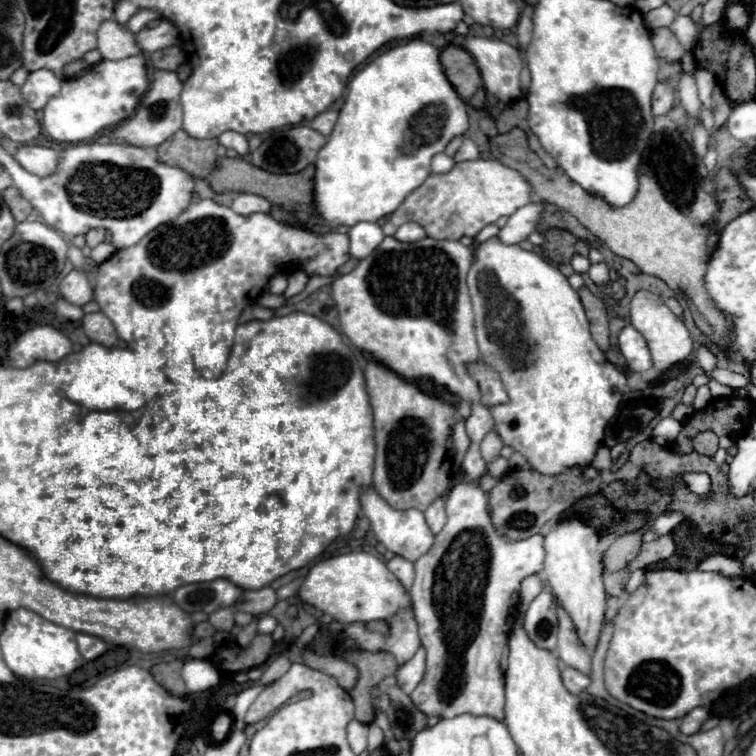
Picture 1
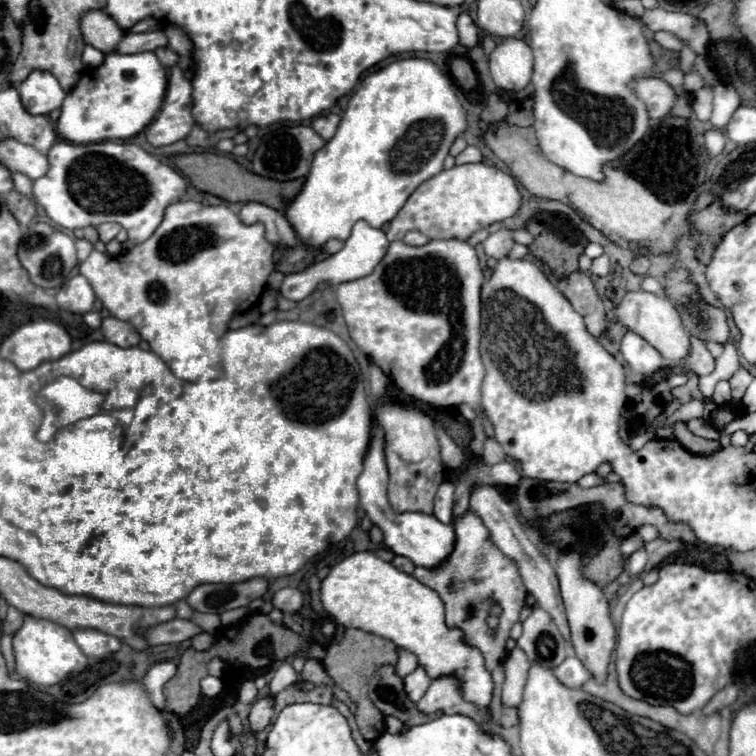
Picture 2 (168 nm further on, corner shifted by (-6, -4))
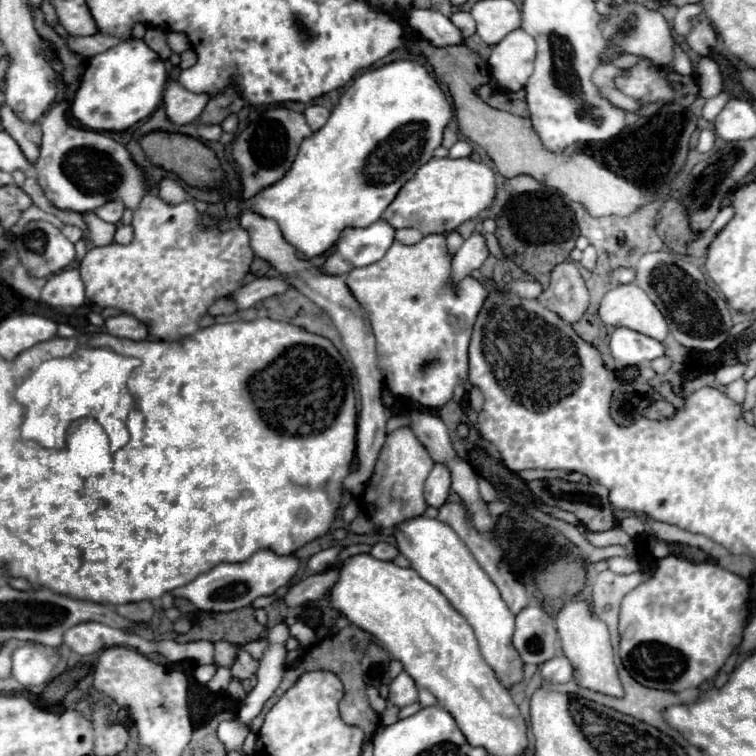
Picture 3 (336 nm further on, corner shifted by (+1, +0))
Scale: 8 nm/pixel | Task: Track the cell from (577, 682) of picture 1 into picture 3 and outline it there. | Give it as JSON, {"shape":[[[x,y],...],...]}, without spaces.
{"shape":[[[557,656],[541,666],[541,678],[551,684],[563,684],[573,678],[573,668],[565,656]]]}

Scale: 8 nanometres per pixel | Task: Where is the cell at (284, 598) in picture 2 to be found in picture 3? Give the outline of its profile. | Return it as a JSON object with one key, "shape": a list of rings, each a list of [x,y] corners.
{"shape":[[[331,568],[321,574],[313,574],[305,578],[303,582],[289,588],[285,600],[289,606],[299,606],[309,600],[321,600],[329,594],[329,590],[335,586],[335,580],[339,578],[339,568]]]}

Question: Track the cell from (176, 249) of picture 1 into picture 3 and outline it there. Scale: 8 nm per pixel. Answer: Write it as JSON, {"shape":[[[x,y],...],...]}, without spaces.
{"shape":[[[145,194],[139,208],[133,212],[133,230],[135,230],[135,238],[131,240],[131,244],[123,246],[123,244],[107,244],[107,246],[101,246],[101,248],[91,248],[87,252],[87,256],[83,258],[81,262],[81,280],[85,284],[85,290],[87,290],[87,300],[93,302],[95,306],[99,308],[107,308],[107,306],[113,306],[113,308],[119,308],[127,314],[133,314],[135,318],[139,318],[141,322],[147,322],[149,324],[149,332],[159,338],[159,340],[181,340],[181,338],[187,338],[191,334],[195,334],[199,330],[199,318],[203,314],[207,314],[207,308],[217,300],[217,298],[225,298],[227,294],[235,292],[239,286],[241,286],[241,280],[247,276],[249,272],[249,266],[253,262],[253,250],[249,246],[249,234],[243,230],[243,228],[233,228],[233,230],[227,230],[227,232],[219,232],[213,224],[213,220],[209,218],[201,218],[201,214],[195,210],[195,206],[191,202],[183,202],[183,204],[177,204],[177,206],[171,206],[163,200],[159,200],[159,196],[155,194]]]}

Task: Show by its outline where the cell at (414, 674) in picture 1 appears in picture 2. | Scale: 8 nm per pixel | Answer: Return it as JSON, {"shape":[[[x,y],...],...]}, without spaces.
{"shape":[[[418,666],[412,674],[408,674],[404,678],[404,686],[406,686],[406,694],[410,696],[410,700],[418,702],[424,696],[424,692],[428,690],[430,682],[432,680],[430,680],[430,676],[426,676],[426,670],[422,666]]]}

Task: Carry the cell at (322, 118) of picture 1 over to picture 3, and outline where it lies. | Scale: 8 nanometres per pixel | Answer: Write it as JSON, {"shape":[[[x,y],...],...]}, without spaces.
{"shape":[[[311,104],[311,106],[305,108],[305,118],[307,118],[307,124],[311,126],[313,132],[319,130],[319,128],[327,122],[329,114],[331,114],[331,112],[329,112],[325,106],[319,106],[319,104]]]}

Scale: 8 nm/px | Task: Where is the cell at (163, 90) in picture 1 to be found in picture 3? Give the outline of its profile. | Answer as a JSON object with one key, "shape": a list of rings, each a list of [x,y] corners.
{"shape":[[[169,82],[163,94],[163,104],[173,124],[191,124],[205,108],[211,96],[185,90],[179,82]]]}

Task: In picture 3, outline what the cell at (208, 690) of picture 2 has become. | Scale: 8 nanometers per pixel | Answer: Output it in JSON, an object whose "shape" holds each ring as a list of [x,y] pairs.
{"shape":[[[203,664],[203,666],[197,666],[195,670],[195,678],[199,684],[207,684],[217,672],[217,666],[215,664]]]}

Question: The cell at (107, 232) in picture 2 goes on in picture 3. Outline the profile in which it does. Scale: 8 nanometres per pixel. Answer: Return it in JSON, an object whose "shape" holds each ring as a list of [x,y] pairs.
{"shape":[[[109,200],[107,204],[103,204],[103,208],[97,208],[95,214],[105,220],[105,222],[111,222],[111,224],[117,224],[123,216],[125,208],[123,208],[123,202],[121,200]]]}

